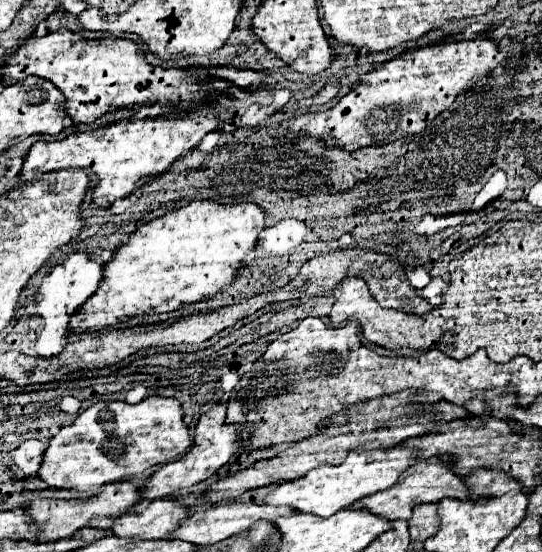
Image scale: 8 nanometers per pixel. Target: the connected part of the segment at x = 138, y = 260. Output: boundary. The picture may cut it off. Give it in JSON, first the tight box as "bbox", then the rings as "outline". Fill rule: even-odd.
{"bbox":[69,201,265,333],"outline":[[[191,201],[187,207],[181,207],[145,225],[139,225],[135,233],[129,237],[129,241],[119,245],[111,261],[105,263],[99,289],[77,309],[77,313],[73,313],[69,321],[69,331],[99,333],[105,327],[121,323],[127,317],[169,313],[179,309],[181,305],[189,305],[189,303],[213,297],[215,293],[223,291],[235,281],[235,273],[239,271],[241,259],[255,249],[257,233],[265,227],[263,219],[265,219],[265,213],[255,203],[221,205],[215,201]]]}

